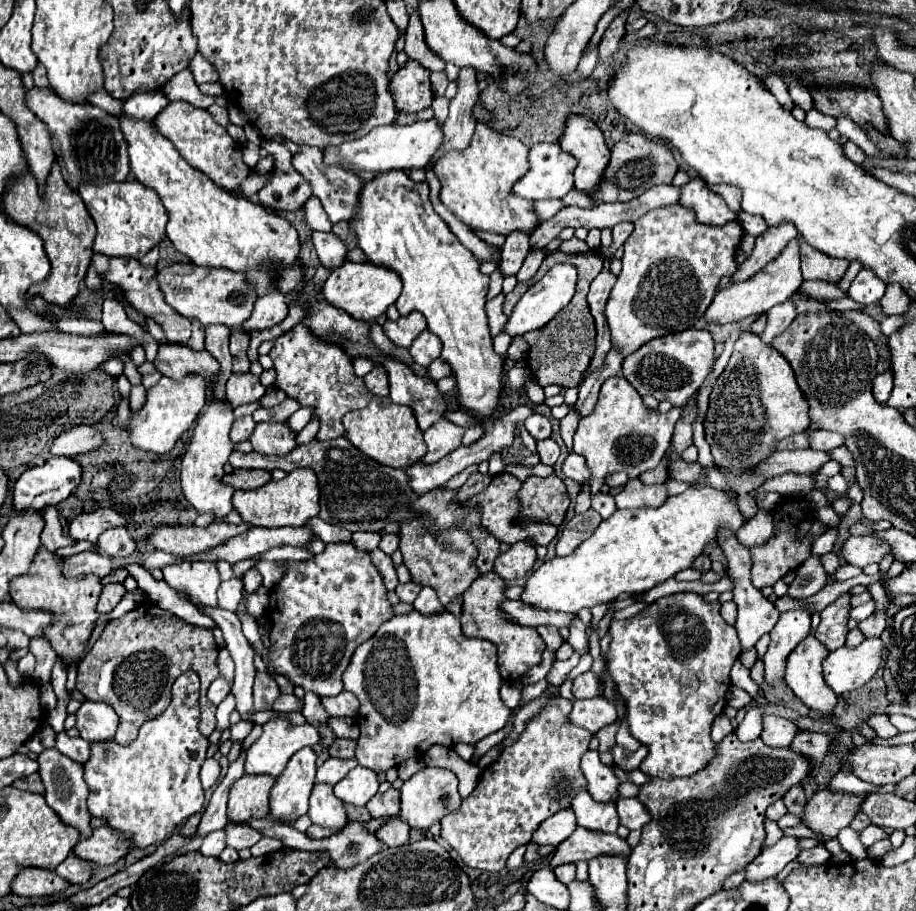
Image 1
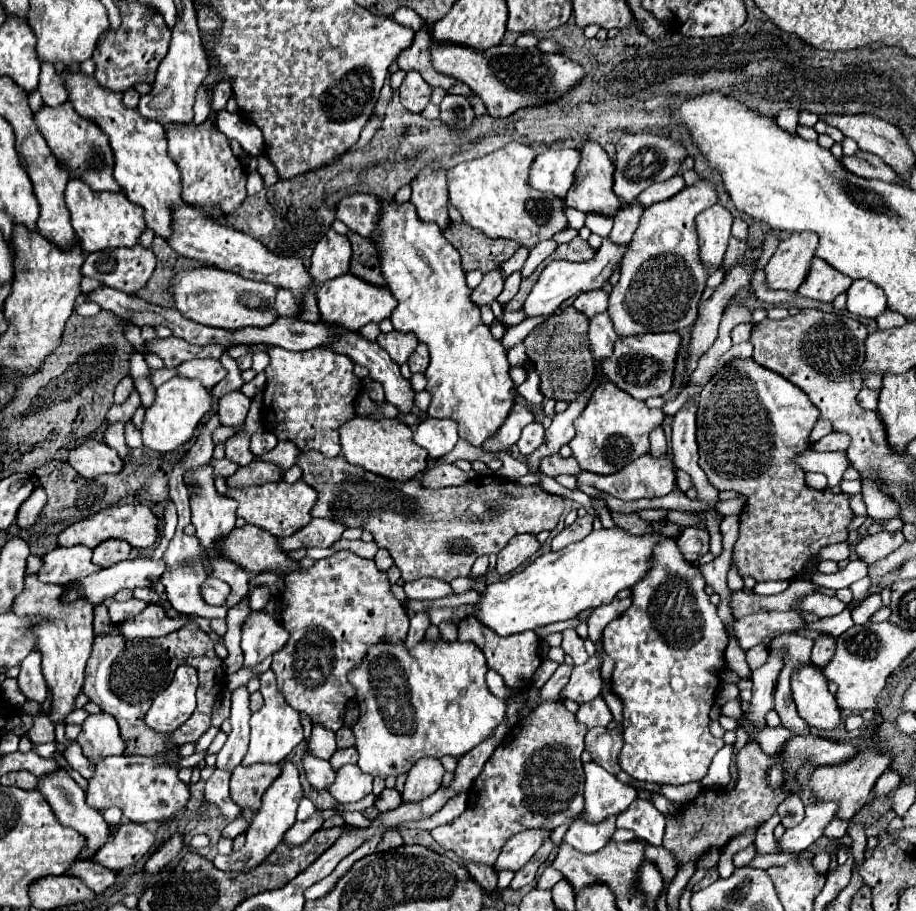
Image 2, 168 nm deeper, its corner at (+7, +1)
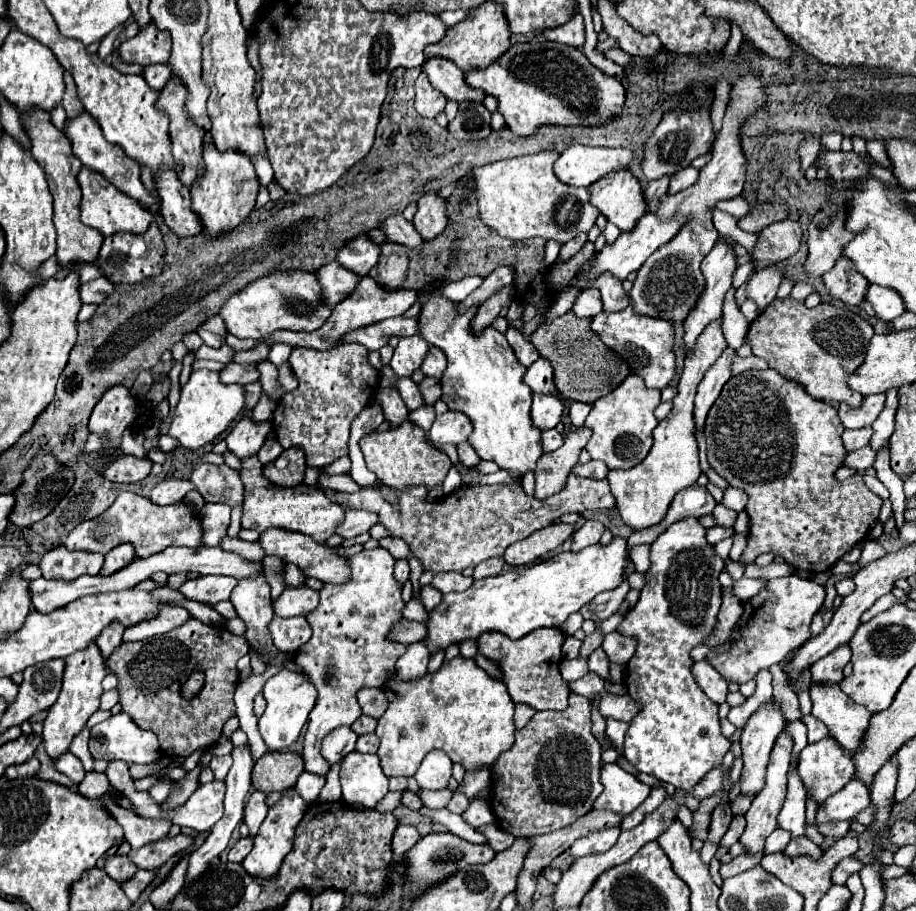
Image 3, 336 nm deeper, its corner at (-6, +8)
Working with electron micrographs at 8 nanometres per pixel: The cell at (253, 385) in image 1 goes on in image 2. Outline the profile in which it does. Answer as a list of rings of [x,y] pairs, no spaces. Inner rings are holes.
[[[234,391],[220,399],[218,403],[218,417],[220,425],[234,427],[234,433],[240,433],[244,429],[244,419],[250,409],[250,399],[242,395],[240,391]]]

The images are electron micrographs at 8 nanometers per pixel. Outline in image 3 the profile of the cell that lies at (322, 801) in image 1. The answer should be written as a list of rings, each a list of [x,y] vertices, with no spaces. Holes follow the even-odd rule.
[[[341,726],[335,728],[333,732],[329,732],[323,742],[321,742],[321,756],[333,766],[335,762],[339,762],[347,752],[355,750],[355,742],[357,742],[357,734],[349,728],[349,726]]]

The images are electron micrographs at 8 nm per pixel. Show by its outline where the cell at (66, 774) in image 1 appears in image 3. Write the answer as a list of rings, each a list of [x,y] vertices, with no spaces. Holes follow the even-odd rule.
[[[113,854],[113,856],[107,856],[105,862],[103,862],[103,870],[117,882],[123,882],[127,878],[131,878],[137,870],[137,866],[127,858],[127,856],[119,856],[119,854]]]

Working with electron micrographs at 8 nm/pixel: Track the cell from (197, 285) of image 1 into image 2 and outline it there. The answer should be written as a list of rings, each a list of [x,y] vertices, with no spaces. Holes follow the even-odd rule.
[[[202,267],[176,275],[172,281],[172,291],[176,309],[184,317],[190,317],[192,321],[206,327],[228,331],[238,331],[244,327],[264,329],[278,319],[278,313],[274,313],[274,297],[278,291],[276,285],[266,285],[262,281],[258,283],[254,279],[246,279],[238,273],[222,271],[218,267]]]

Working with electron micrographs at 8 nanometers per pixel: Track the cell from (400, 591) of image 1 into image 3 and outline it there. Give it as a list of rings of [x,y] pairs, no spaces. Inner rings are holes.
[[[439,572],[433,576],[431,586],[437,588],[441,594],[449,594],[449,592],[463,592],[473,584],[473,578],[465,578],[459,572]]]

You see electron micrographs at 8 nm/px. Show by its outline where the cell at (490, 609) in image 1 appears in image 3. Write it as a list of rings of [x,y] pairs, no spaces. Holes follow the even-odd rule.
[[[539,628],[535,634],[527,634],[527,638],[519,638],[519,642],[511,642],[505,634],[485,632],[479,636],[479,654],[499,662],[505,672],[503,682],[509,688],[513,702],[529,704],[535,710],[563,710],[567,706],[567,684],[561,680],[559,664],[561,664],[561,644],[565,636],[559,628]]]

